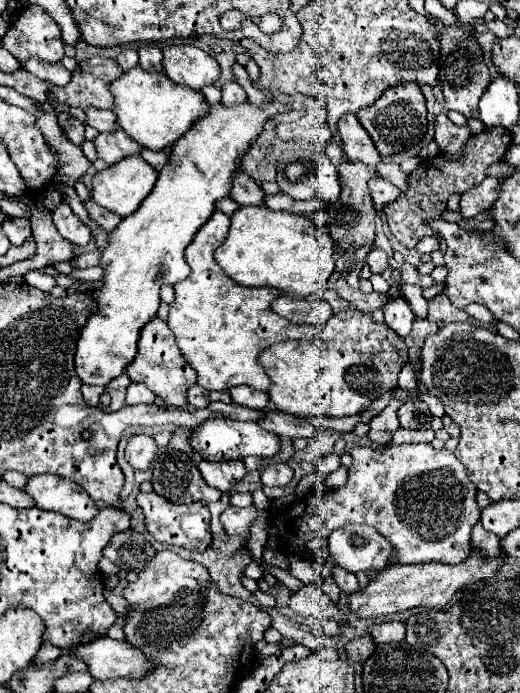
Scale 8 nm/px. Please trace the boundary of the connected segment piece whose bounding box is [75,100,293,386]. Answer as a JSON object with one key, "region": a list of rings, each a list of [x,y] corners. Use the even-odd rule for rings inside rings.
{"region":[[[245,100],[233,108],[225,108],[225,104],[219,102],[211,106],[201,120],[195,120],[189,132],[185,132],[185,136],[177,140],[165,168],[159,172],[153,192],[143,200],[137,212],[123,218],[121,224],[117,224],[115,232],[109,232],[109,244],[101,252],[99,266],[105,270],[101,280],[103,284],[91,290],[91,296],[97,302],[97,312],[87,318],[81,330],[81,336],[77,340],[77,352],[75,352],[75,372],[83,384],[107,386],[113,378],[125,372],[127,364],[135,360],[141,328],[155,318],[157,308],[161,304],[161,298],[159,298],[161,286],[163,284],[175,286],[177,282],[185,280],[191,272],[191,268],[185,264],[185,258],[183,258],[185,248],[189,246],[189,240],[193,240],[201,224],[209,220],[209,216],[215,210],[215,202],[229,194],[233,172],[237,172],[239,160],[249,152],[253,140],[261,134],[265,122],[289,110],[293,110],[289,108],[289,104],[283,104],[277,100],[267,100],[267,102],[261,102],[259,106],[253,106],[249,100]]]}

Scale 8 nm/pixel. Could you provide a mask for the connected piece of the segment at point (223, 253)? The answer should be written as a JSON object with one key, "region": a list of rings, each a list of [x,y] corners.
{"region":[[[241,206],[231,216],[231,226],[227,240],[215,250],[217,264],[225,270],[229,278],[243,286],[273,286],[289,296],[309,296],[327,288],[329,276],[335,270],[333,260],[333,240],[329,234],[315,228],[309,218],[289,214],[289,212],[273,212],[263,206]]]}

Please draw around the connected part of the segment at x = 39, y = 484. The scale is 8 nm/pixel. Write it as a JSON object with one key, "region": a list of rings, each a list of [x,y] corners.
{"region":[[[39,474],[27,482],[25,492],[33,496],[37,508],[59,512],[79,522],[89,522],[99,512],[99,508],[89,498],[89,494],[69,478]]]}

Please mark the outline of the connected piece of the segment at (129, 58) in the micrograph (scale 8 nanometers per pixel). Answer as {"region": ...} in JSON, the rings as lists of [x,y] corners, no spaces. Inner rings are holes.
{"region":[[[133,48],[123,50],[123,52],[117,56],[117,64],[119,64],[123,70],[135,68],[135,66],[137,66],[137,50],[133,50]]]}

